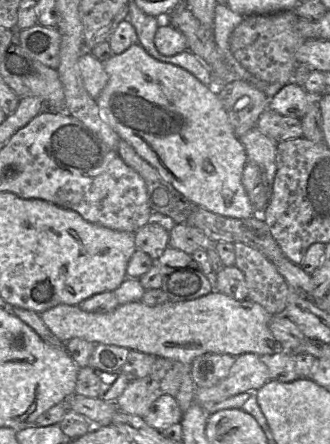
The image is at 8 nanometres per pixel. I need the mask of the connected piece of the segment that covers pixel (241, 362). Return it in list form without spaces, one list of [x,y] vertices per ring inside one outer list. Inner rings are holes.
[[[254,353],[241,354],[235,357],[226,378],[211,387],[197,388],[194,400],[207,409],[237,394],[258,391],[269,380],[268,368],[260,356]]]

